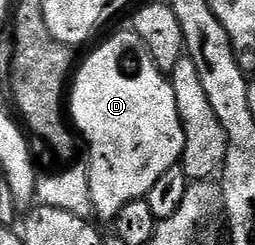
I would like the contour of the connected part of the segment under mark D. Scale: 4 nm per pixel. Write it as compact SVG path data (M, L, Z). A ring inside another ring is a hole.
M131 32L106 39L81 66L79 63L70 86L70 118L82 138L84 133L88 141L86 165L90 200L95 217L100 217L104 222L115 220L126 204L147 198L158 176L162 176L166 168L177 165L184 155L184 125L178 116L178 100L174 100L174 88L169 75L154 64L147 50L138 49L138 39ZM135 50L138 52L132 59L124 58Z

